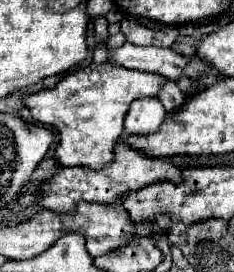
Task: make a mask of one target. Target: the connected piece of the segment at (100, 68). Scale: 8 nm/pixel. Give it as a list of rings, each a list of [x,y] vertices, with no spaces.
[[[91,63],[87,67],[79,67],[75,71],[69,71],[55,87],[39,89],[23,97],[23,105],[31,111],[31,117],[47,127],[55,127],[59,133],[59,145],[55,147],[55,161],[61,167],[89,167],[89,169],[101,169],[107,165],[113,157],[113,147],[123,133],[123,119],[129,109],[129,105],[139,97],[155,97],[163,85],[165,77],[155,73],[143,73],[143,71],[131,71],[125,67],[109,65],[109,63]]]

